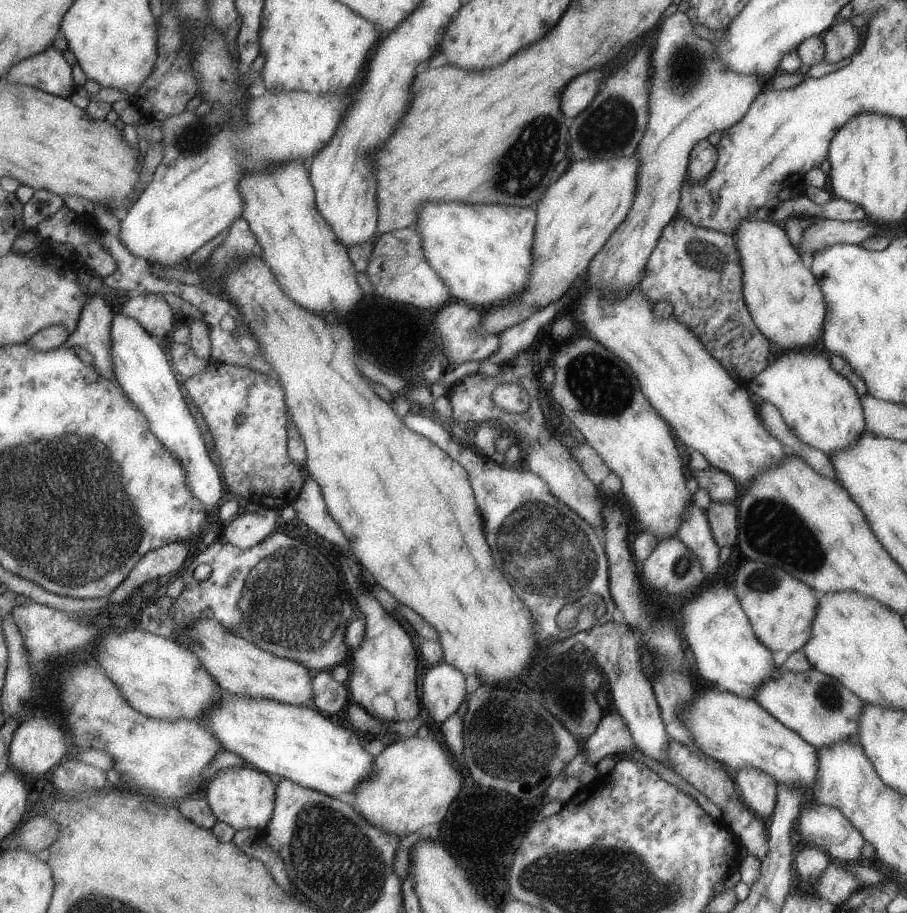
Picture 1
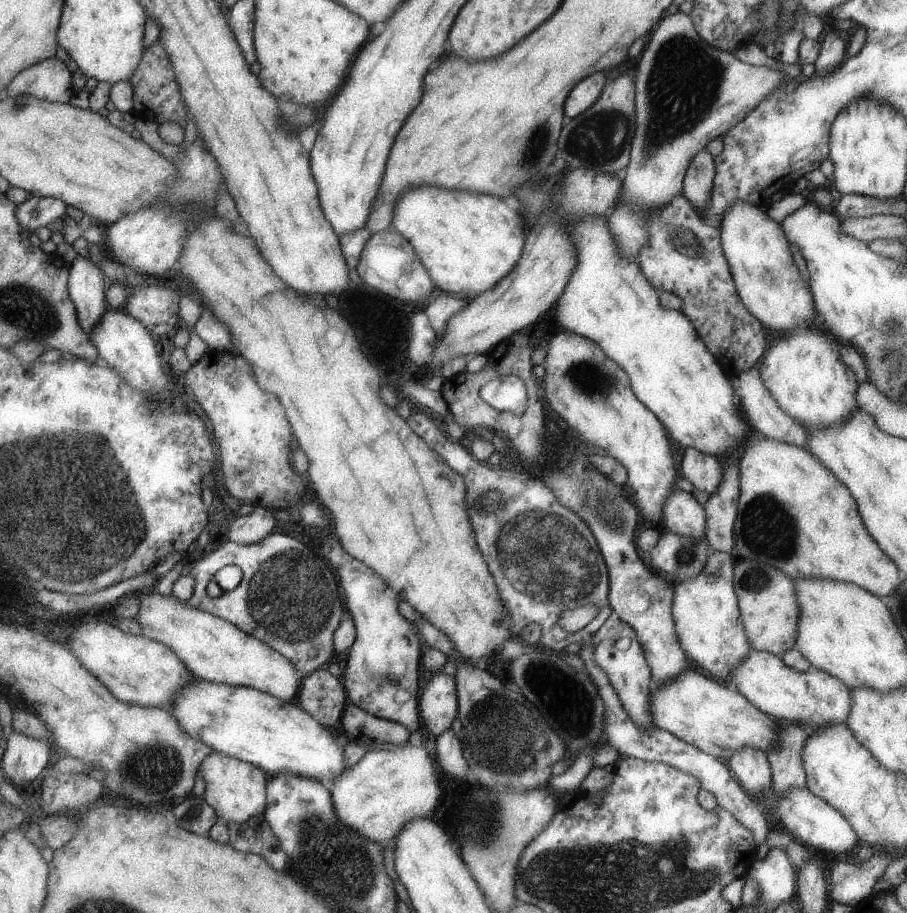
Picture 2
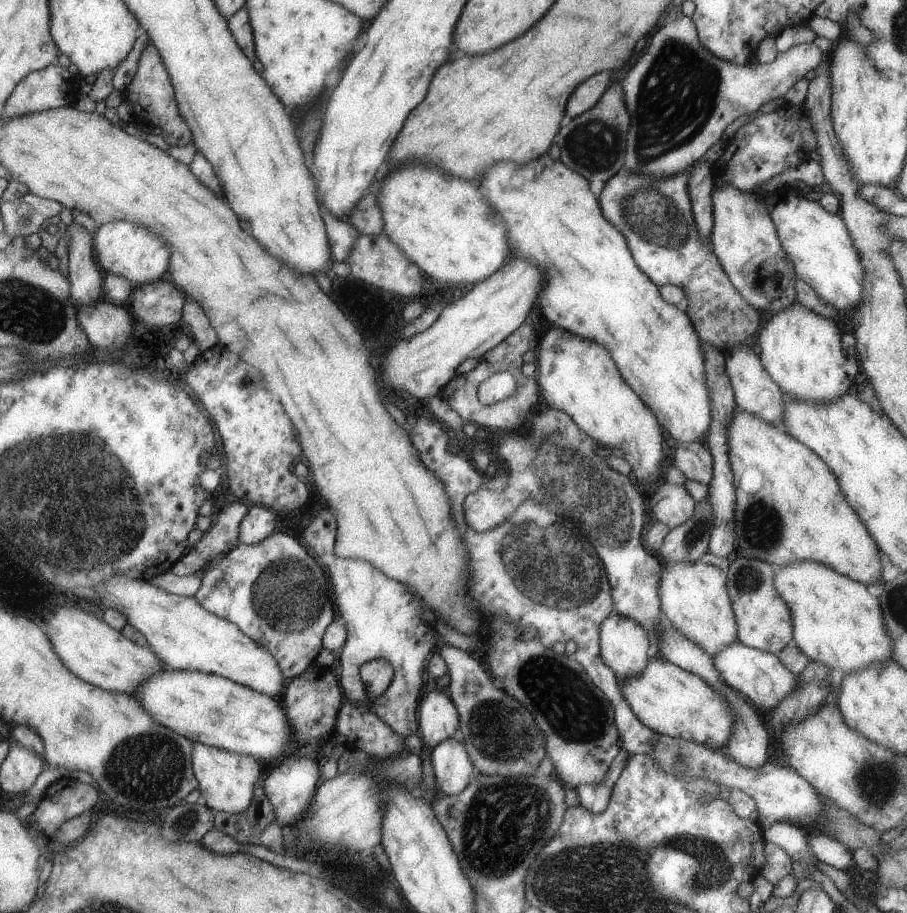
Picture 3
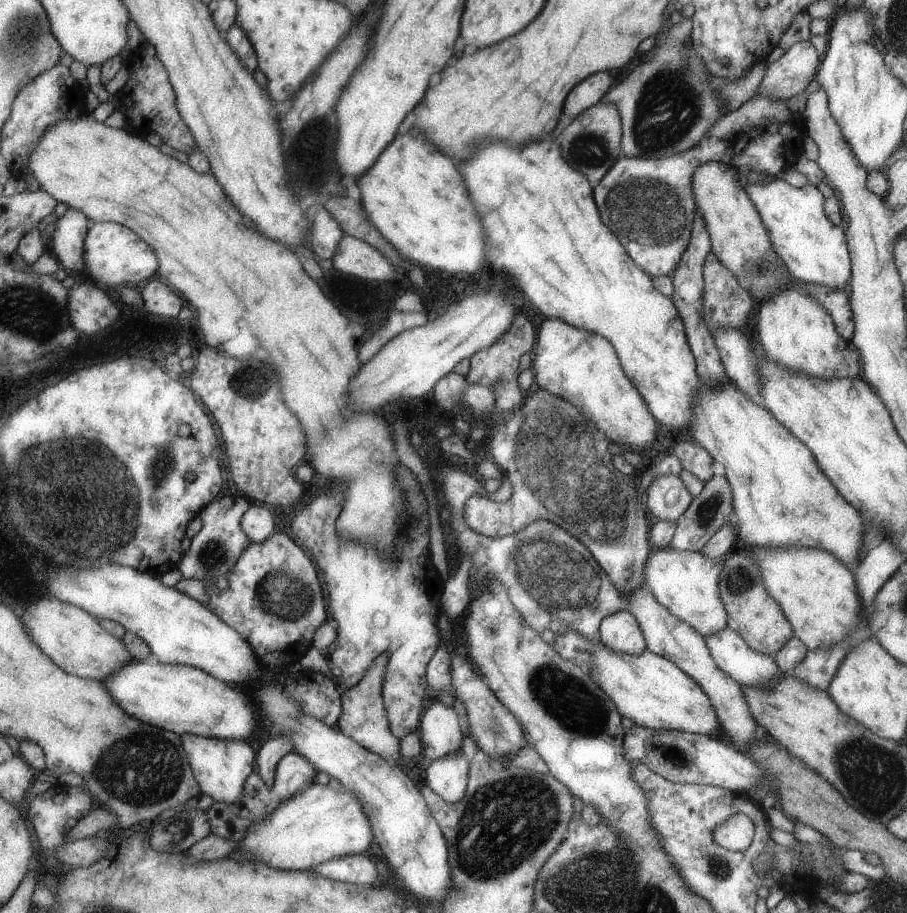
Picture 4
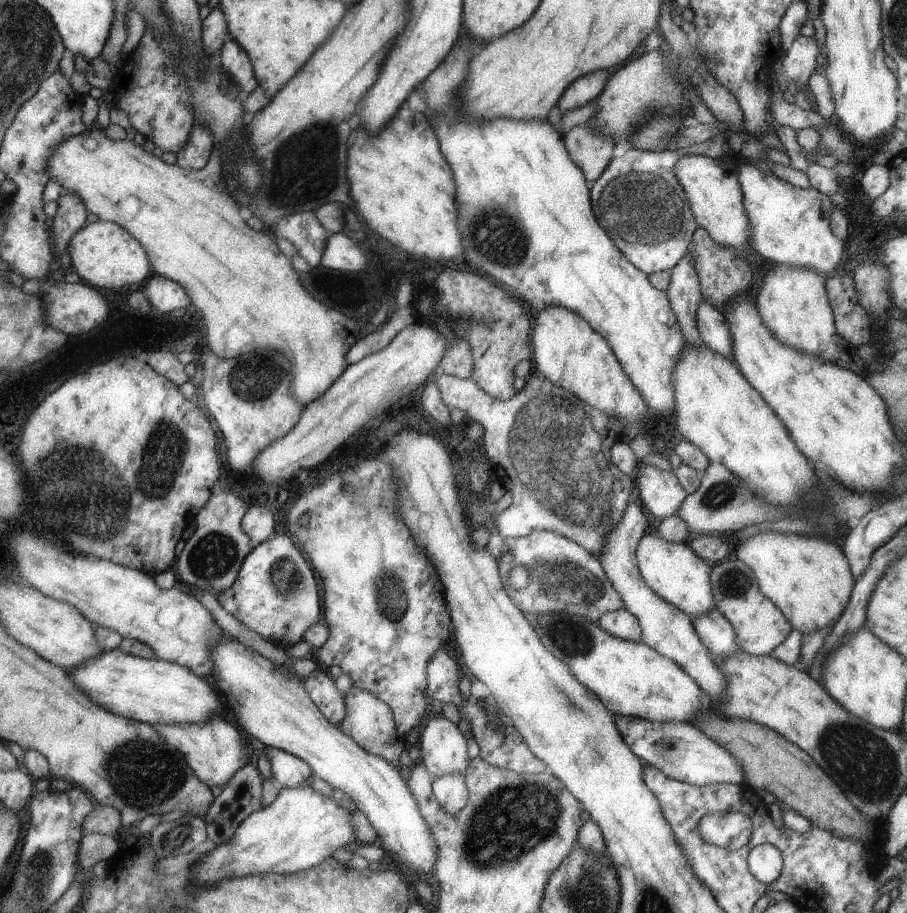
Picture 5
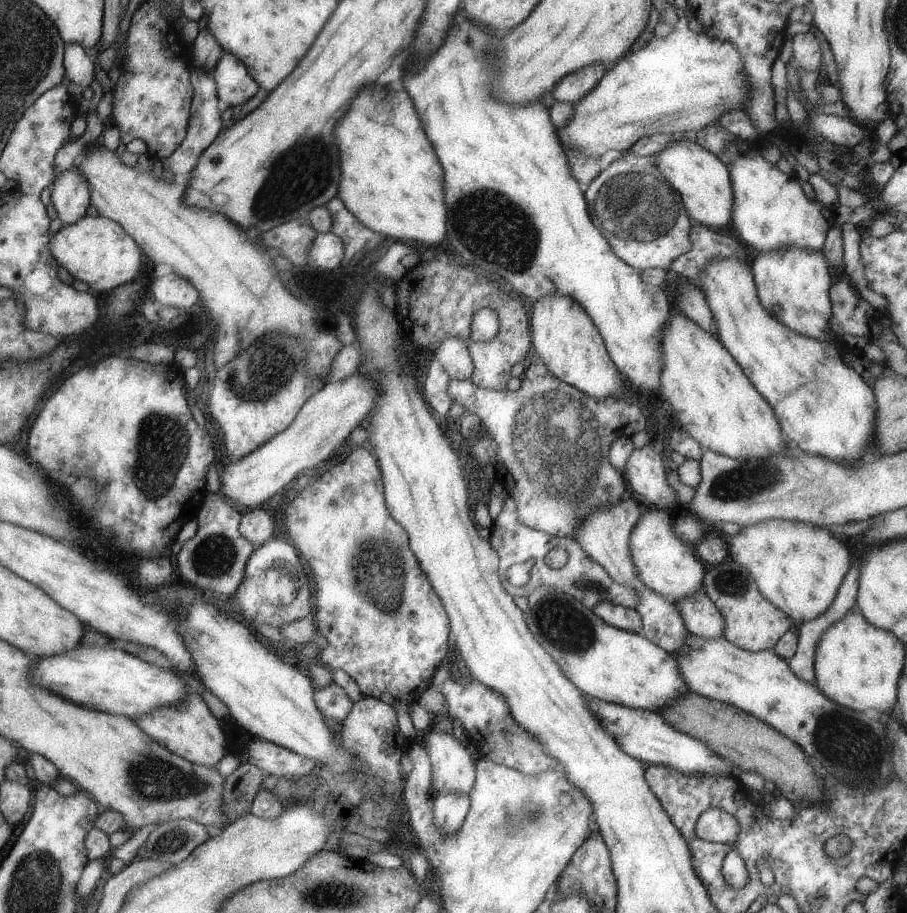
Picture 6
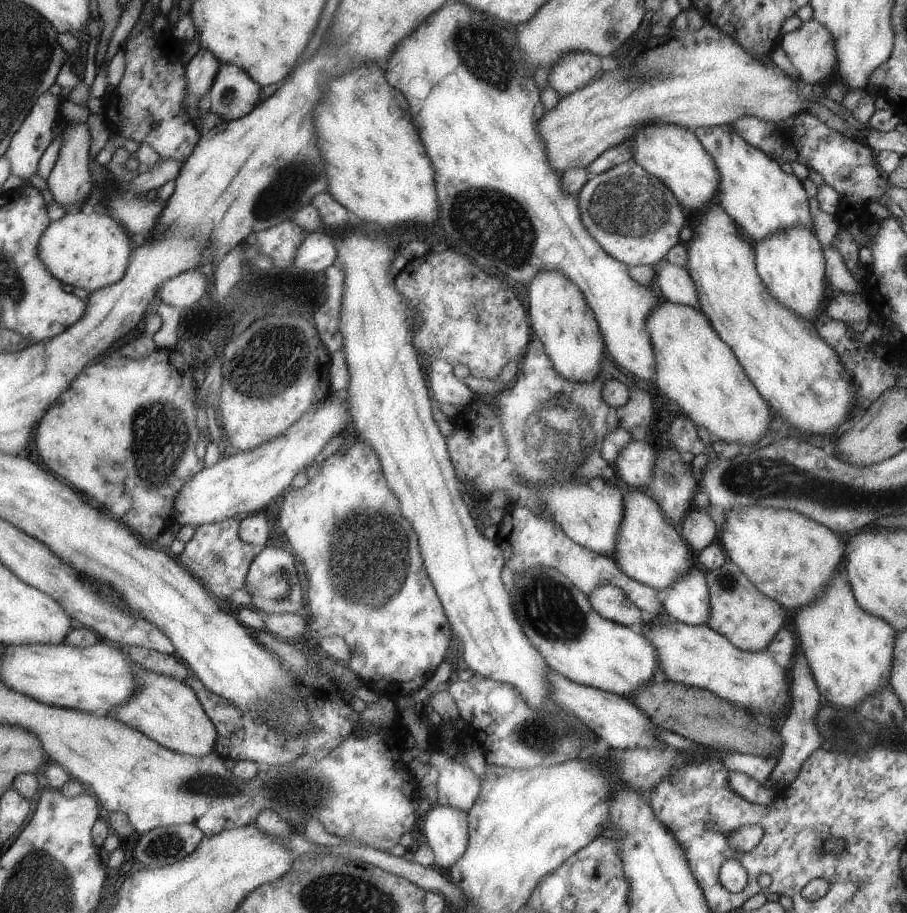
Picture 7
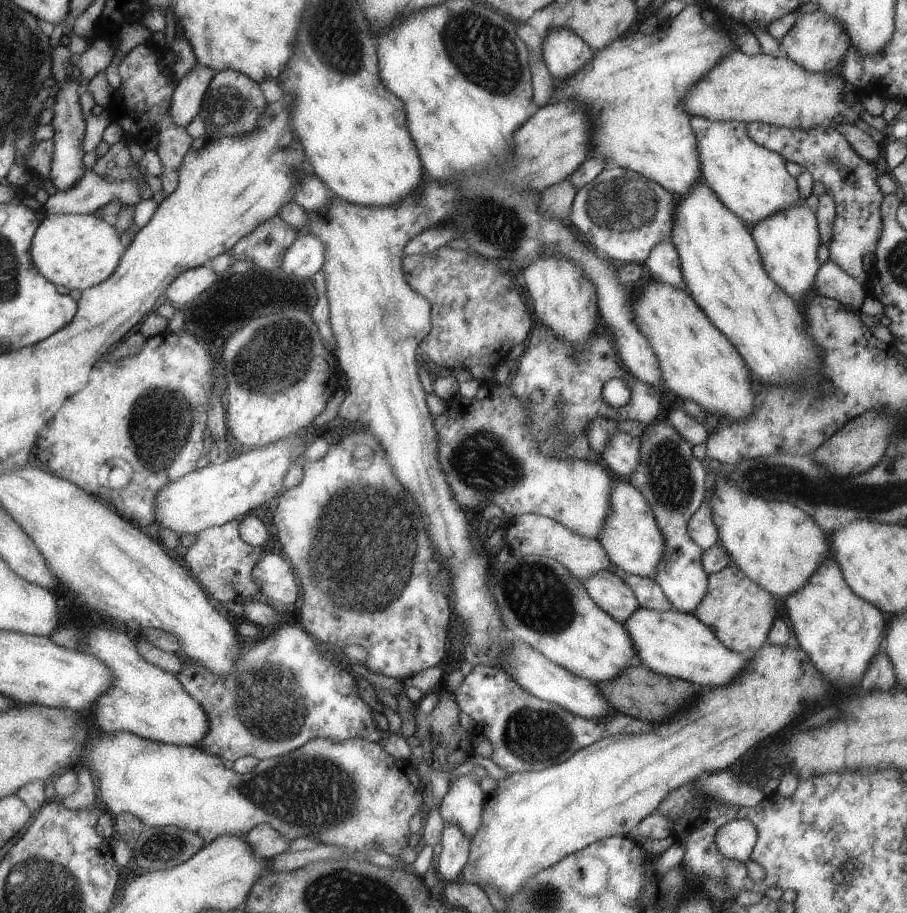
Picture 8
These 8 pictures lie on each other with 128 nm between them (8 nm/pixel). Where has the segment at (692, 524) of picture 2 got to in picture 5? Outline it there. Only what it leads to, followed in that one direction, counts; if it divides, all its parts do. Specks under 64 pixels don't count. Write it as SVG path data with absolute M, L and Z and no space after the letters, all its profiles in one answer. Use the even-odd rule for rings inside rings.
M641 462L637 463L634 483L639 489L642 506L660 520L675 515L686 496L673 471L659 470Z

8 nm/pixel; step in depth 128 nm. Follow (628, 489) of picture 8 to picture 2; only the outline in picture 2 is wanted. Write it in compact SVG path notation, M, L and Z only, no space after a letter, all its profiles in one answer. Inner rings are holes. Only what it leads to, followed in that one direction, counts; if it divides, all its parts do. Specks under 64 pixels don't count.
M709 552L701 572L680 580L674 586L671 600L671 618L679 646L697 664L701 673L725 684L729 680L729 672L745 660L750 650L733 592L733 560L729 556L724 552Z

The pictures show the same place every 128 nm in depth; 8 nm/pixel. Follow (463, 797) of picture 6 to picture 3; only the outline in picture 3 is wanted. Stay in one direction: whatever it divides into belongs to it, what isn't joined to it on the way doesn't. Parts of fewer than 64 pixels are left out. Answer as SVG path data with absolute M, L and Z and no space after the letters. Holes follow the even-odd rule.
M452 738L443 740L432 748L430 763L432 776L437 780L437 788L443 794L455 796L469 784L473 764L463 743Z

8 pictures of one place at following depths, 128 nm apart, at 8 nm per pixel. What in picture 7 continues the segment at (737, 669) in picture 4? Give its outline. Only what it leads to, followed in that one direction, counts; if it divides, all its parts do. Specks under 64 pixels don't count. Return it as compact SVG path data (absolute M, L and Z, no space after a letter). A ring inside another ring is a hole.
M695 562L687 574L665 588L665 613L685 624L707 625L709 593L704 570Z

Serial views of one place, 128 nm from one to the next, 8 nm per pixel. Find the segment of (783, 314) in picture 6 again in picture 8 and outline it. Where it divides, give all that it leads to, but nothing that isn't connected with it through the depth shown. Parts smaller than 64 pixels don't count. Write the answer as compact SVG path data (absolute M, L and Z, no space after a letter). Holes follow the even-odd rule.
M797 200L793 206L779 210L765 220L759 220L750 228L750 233L767 276L796 304L805 302L809 298L808 294L813 291L813 278L820 267L817 260L819 231L814 211L805 202Z

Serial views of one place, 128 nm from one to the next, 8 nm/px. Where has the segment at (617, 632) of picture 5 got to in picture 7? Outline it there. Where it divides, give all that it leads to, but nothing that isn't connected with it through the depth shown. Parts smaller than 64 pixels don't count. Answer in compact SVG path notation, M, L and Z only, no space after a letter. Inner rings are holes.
M601 584L588 596L593 610L611 622L632 629L641 627L645 615L613 584Z

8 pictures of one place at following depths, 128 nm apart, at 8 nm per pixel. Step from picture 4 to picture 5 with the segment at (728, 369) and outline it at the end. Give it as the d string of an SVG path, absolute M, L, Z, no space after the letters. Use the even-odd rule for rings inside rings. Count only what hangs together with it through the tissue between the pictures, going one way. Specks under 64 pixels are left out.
M703 300L696 311L696 326L705 346L725 359L733 360L733 340L721 309L711 307Z

